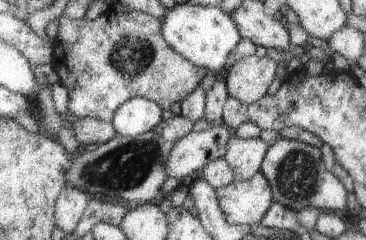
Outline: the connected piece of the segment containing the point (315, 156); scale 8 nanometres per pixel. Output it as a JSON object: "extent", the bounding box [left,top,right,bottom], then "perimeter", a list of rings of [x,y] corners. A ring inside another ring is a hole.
{"extent":[261,138,348,214],"perimeter":[[[278,138],[261,165],[261,172],[273,187],[275,201],[285,208],[296,212],[314,208],[322,212],[342,214],[341,212],[347,211],[348,190],[336,174],[323,168],[323,162],[320,148],[301,141]]]}

